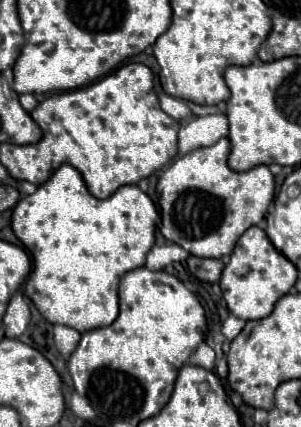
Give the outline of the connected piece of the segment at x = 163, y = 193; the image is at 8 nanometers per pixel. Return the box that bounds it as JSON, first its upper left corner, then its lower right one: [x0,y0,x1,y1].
[156,137,274,257]

